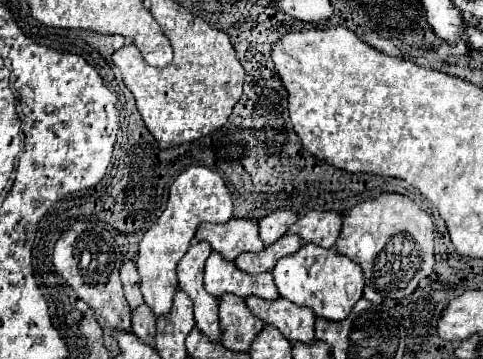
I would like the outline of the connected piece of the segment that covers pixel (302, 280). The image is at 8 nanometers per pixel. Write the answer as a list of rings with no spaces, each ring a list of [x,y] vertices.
[[[304,245],[298,253],[284,257],[272,271],[274,283],[280,291],[280,297],[312,309],[316,317],[328,321],[342,321],[348,317],[356,301],[362,297],[364,275],[362,267],[358,267],[348,257],[338,255],[334,249],[322,249],[316,245]]]

